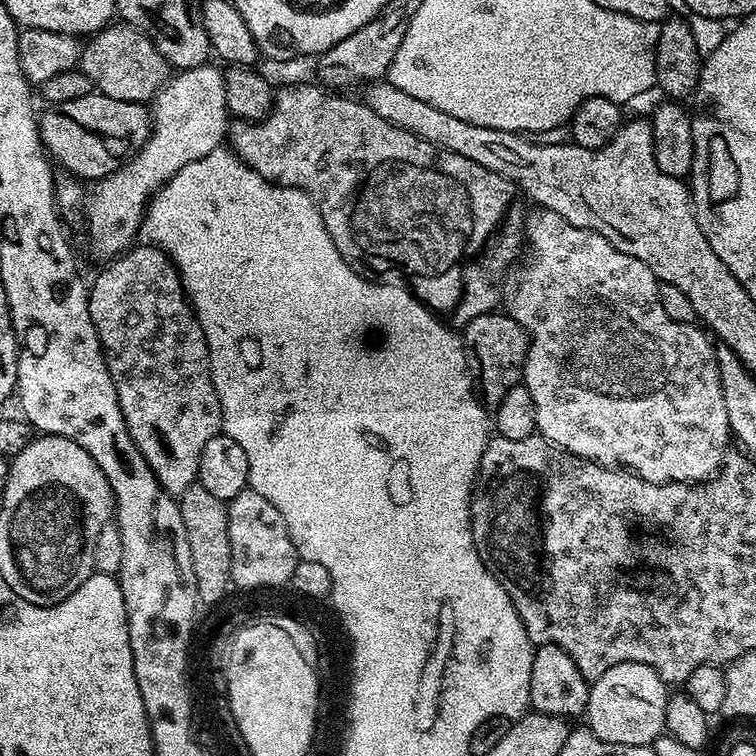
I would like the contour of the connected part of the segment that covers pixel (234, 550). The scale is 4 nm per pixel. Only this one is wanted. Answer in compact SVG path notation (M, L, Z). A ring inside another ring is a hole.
M246 487L233 500L227 501L228 529L230 530L230 574L233 585L240 588L280 588L289 583L298 563L296 547L292 541L286 522L282 522L282 514L271 502L266 502L262 494Z

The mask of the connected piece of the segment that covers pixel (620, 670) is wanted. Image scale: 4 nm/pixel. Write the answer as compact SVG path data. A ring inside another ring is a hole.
M622 662L618 666L610 666L606 674L591 681L586 727L602 742L614 742L618 746L650 746L664 732L664 711L669 695L669 685L642 662Z

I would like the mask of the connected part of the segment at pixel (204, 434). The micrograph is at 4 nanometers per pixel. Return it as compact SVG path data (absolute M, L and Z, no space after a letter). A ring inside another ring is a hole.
M133 247L105 263L96 281L91 281L88 289L90 318L104 347L104 357L130 438L138 450L142 450L150 470L154 470L167 492L179 494L197 483L202 446L206 446L210 438L221 435L222 410L210 374L206 334L202 334L202 326L188 302L180 273L163 248L140 247L144 248Z

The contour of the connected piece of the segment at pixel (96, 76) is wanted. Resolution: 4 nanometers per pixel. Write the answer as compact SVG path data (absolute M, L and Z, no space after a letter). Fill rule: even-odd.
M123 22L109 23L81 47L79 71L90 78L93 89L122 102L143 104L151 101L170 79L170 65L154 42L137 28Z

